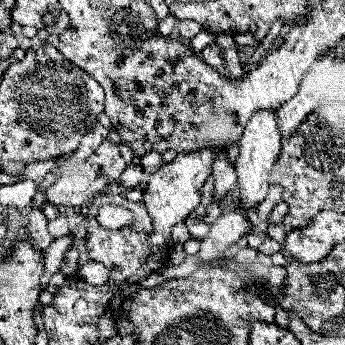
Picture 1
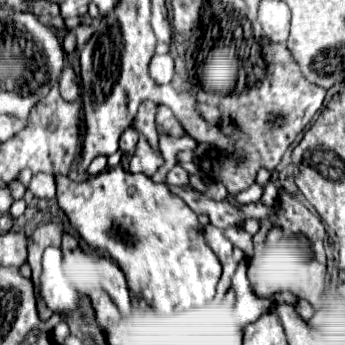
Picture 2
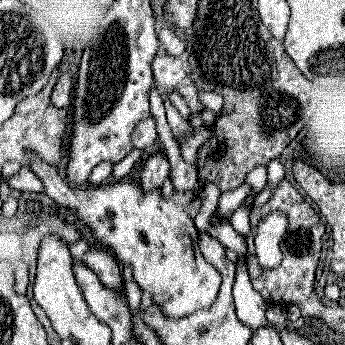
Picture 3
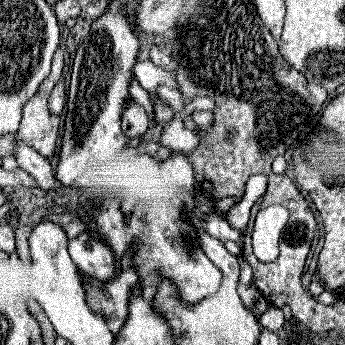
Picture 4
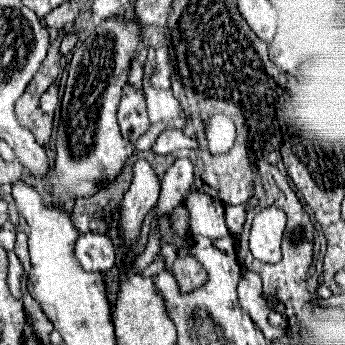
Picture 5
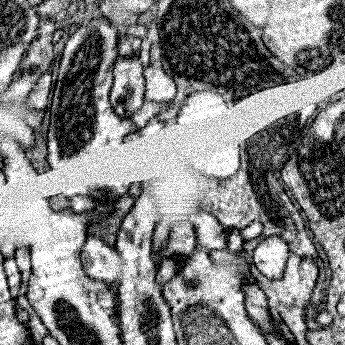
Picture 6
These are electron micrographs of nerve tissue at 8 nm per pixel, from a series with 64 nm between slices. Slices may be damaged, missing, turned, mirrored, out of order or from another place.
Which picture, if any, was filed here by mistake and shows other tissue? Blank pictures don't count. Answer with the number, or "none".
1

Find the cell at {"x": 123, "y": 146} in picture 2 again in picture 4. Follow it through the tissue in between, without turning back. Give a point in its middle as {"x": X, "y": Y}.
{"x": 135, "y": 122}

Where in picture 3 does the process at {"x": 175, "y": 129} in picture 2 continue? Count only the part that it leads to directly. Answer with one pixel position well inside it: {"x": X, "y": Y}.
{"x": 179, "y": 103}

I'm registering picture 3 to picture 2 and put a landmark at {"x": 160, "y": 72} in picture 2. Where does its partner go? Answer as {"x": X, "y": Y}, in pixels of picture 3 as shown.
{"x": 171, "y": 71}

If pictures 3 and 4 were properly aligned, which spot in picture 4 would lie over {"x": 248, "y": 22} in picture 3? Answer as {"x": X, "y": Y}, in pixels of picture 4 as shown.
{"x": 251, "y": 16}

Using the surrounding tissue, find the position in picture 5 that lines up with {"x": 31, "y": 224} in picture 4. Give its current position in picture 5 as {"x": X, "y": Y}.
{"x": 35, "y": 227}

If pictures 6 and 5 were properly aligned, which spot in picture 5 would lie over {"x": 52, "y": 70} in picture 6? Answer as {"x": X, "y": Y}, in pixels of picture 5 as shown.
{"x": 56, "y": 83}

